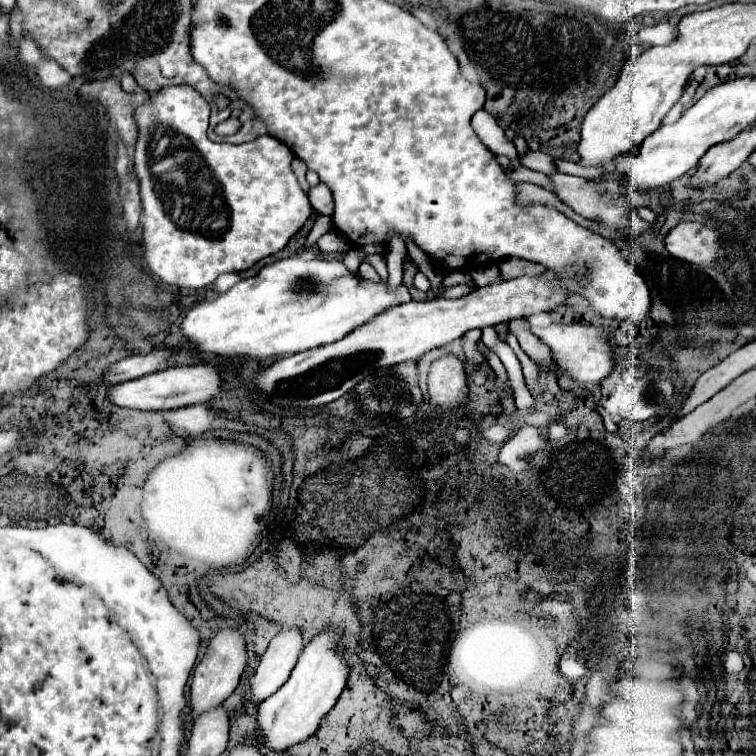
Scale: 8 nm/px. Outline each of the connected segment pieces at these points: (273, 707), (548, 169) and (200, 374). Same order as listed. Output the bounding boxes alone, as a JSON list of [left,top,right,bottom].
[[256,631,348,751],[519,151,558,176],[108,365,220,411]]

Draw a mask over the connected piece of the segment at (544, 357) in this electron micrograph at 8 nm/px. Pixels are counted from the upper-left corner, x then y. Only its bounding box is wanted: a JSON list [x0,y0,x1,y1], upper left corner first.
[509,318,552,369]

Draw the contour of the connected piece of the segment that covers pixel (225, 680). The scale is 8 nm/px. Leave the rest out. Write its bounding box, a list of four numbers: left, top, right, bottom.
[188,629,246,719]

